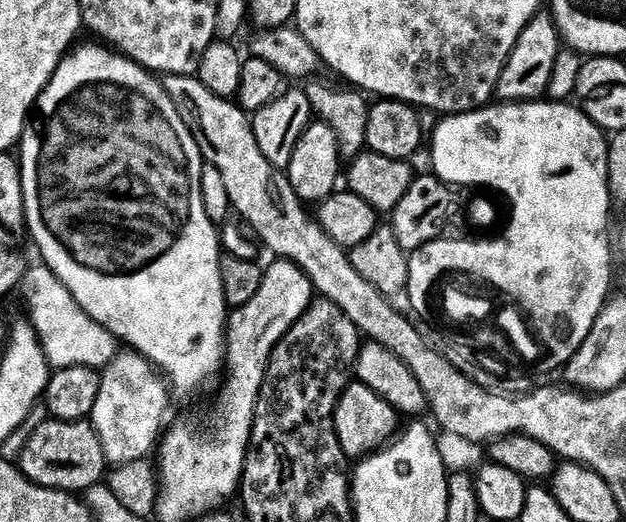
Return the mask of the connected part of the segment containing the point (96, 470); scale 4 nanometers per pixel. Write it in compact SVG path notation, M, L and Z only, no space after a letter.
M47 419L31 433L23 454L17 460L18 468L23 470L33 483L50 489L61 489L64 493L79 495L84 490L100 484L104 480L105 458L99 437L90 420L56 421Z

